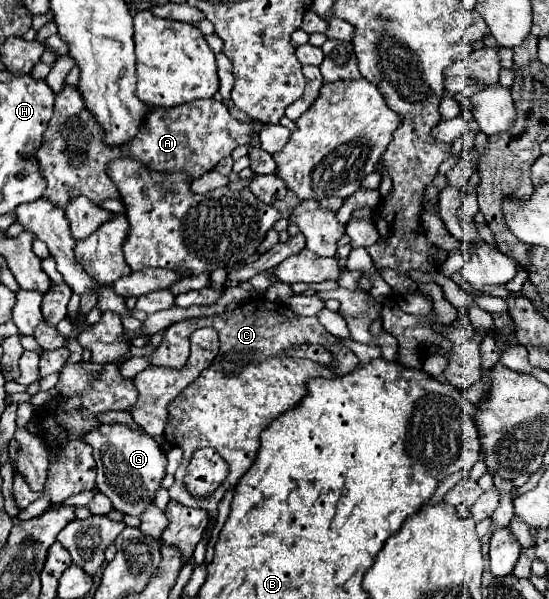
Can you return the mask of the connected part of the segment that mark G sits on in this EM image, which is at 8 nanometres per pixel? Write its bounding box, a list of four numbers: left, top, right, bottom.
[86,425,166,517]

